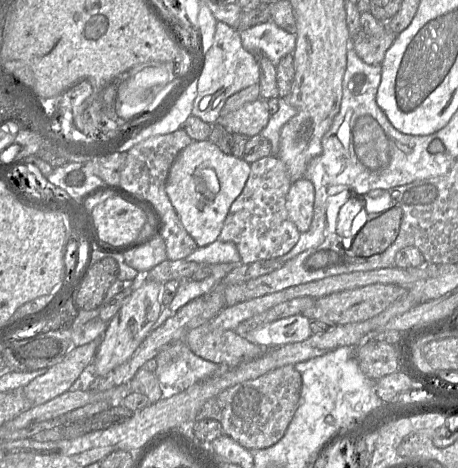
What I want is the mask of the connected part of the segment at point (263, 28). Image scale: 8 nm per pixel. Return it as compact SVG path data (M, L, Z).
M273 21L261 23L239 32L243 47L257 56L266 56L276 66L286 55L292 54L296 34L278 27Z

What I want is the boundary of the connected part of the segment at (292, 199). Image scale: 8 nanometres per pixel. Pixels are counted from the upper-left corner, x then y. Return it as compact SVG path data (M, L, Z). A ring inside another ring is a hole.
M304 177L292 183L286 196L286 209L289 218L300 233L309 230L314 211L314 187Z

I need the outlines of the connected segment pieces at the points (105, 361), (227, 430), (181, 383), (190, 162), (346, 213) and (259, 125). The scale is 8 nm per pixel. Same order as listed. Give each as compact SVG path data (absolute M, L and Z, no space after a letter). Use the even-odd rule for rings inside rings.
M142 276L140 281L133 286L123 306L107 324L107 329L94 357L97 376L105 376L129 360L140 344L155 329L155 323L161 314L160 290L162 285L148 281Z
M294 365L268 372L254 380L236 384L209 399L197 414L196 421L218 420L224 434L249 450L264 449L276 444L285 435L297 409L302 378Z
M184 341L167 346L154 359L157 362L154 374L160 382L163 398L226 372L218 364L194 354Z
M209 139L193 141L173 161L166 193L180 221L198 247L215 242L233 202L243 191L251 165L242 158L223 153Z
M351 197L340 208L336 225L338 235L342 233L346 236L343 245L349 250L350 244L357 233L368 221L365 204L371 197Z
M258 98L248 102L238 110L219 117L221 124L232 134L242 134L249 138L258 135L265 128L270 118L267 100Z

